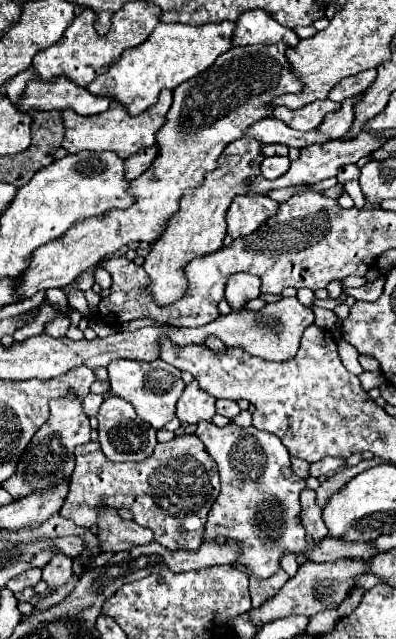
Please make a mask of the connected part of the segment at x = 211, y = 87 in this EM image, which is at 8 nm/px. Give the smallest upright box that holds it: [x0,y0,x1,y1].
[19,41,303,299]

